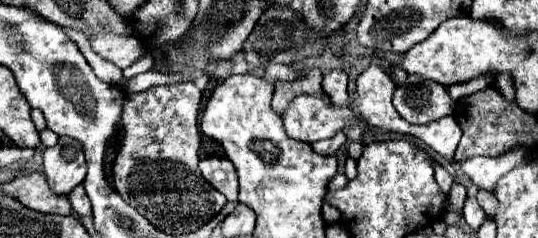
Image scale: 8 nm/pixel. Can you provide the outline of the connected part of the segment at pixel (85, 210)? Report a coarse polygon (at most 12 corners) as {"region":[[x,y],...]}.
{"region":[[82,186],[68,200],[78,216],[92,214],[90,198]]}

